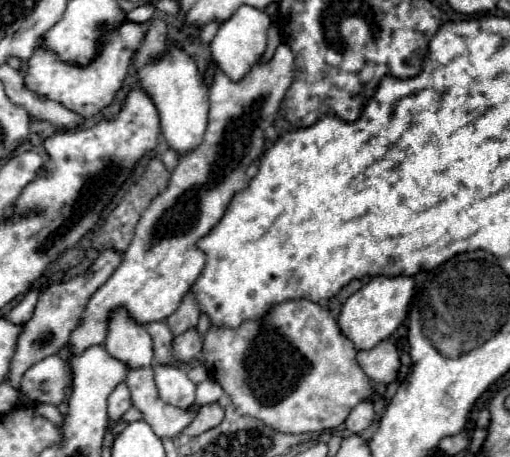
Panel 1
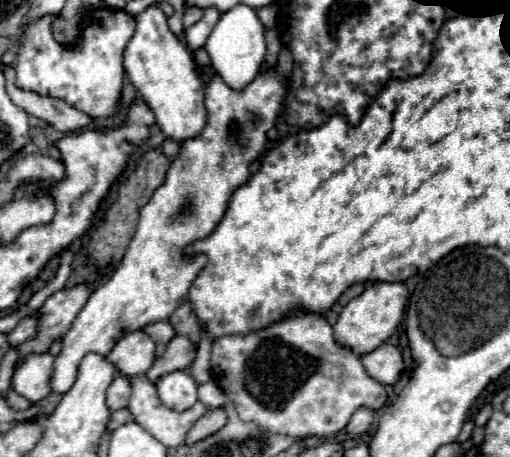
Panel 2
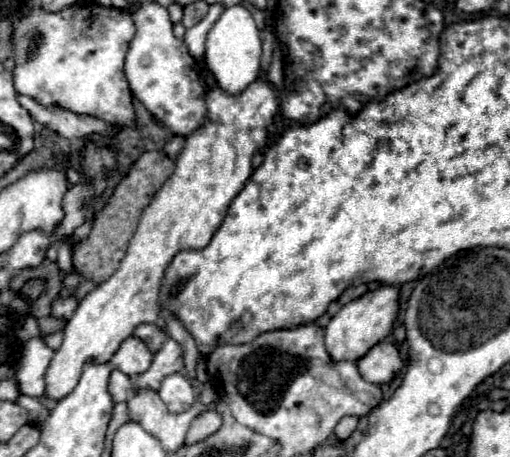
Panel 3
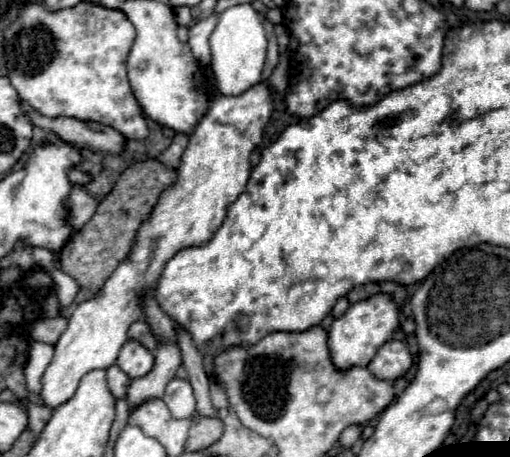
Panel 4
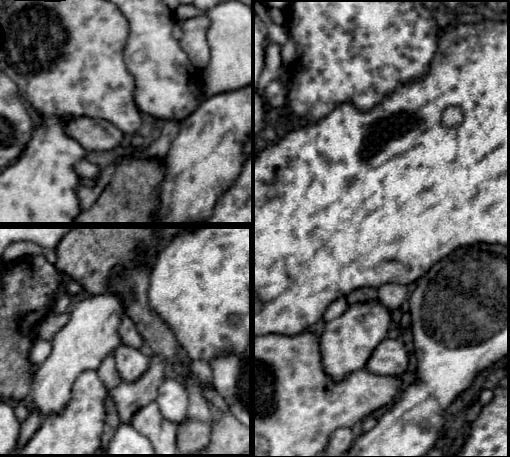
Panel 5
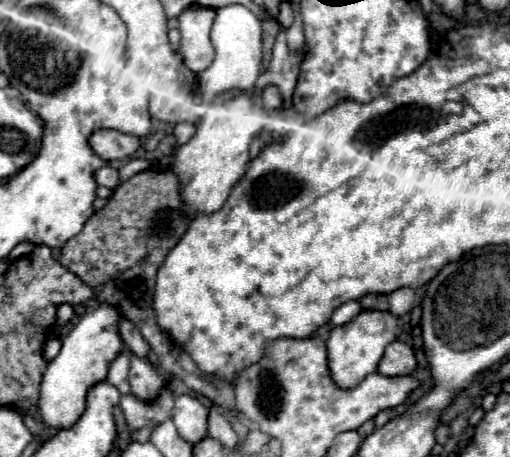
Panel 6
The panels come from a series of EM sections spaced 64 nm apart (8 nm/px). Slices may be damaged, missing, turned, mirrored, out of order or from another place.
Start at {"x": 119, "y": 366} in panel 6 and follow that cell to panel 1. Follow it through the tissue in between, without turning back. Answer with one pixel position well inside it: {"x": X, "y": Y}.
{"x": 120, "y": 401}

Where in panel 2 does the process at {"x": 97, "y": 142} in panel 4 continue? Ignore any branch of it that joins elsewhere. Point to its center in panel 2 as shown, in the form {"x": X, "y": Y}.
{"x": 65, "y": 118}

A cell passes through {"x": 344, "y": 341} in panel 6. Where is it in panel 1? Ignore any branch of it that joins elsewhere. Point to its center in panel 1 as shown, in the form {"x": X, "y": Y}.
{"x": 373, "y": 314}

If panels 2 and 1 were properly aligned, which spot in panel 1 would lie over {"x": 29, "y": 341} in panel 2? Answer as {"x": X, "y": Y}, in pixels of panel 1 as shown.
{"x": 31, "y": 339}

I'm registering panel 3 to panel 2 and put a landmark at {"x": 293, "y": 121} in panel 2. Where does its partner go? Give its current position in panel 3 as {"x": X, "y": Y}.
{"x": 291, "y": 117}

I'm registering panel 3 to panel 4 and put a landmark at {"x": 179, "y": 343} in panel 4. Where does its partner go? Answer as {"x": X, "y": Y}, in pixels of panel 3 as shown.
{"x": 177, "y": 346}

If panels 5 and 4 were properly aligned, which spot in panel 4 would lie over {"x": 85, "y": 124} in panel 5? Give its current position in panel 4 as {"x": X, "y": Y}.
{"x": 90, "y": 131}

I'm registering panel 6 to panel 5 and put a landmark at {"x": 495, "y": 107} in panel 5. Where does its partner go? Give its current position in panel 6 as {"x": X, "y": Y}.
{"x": 492, "y": 104}

